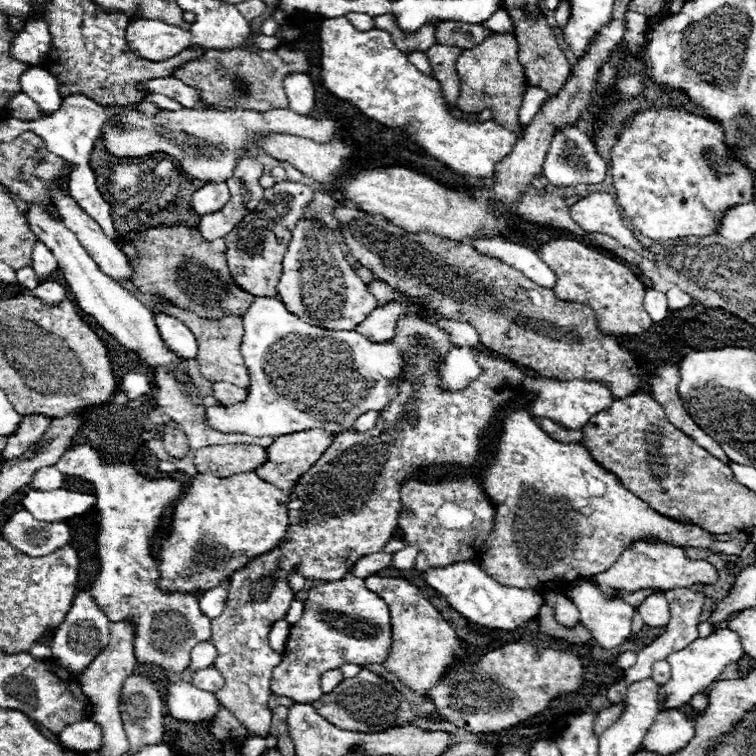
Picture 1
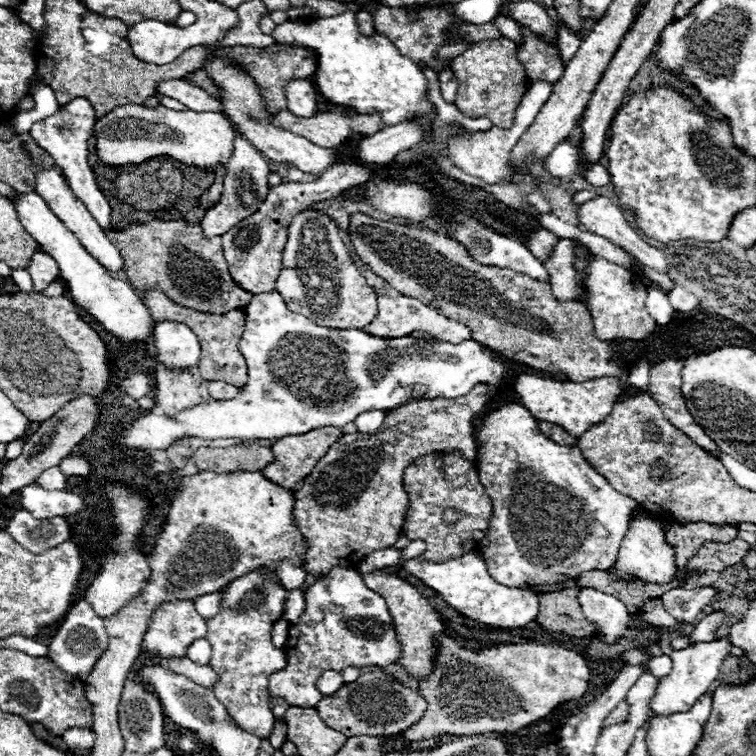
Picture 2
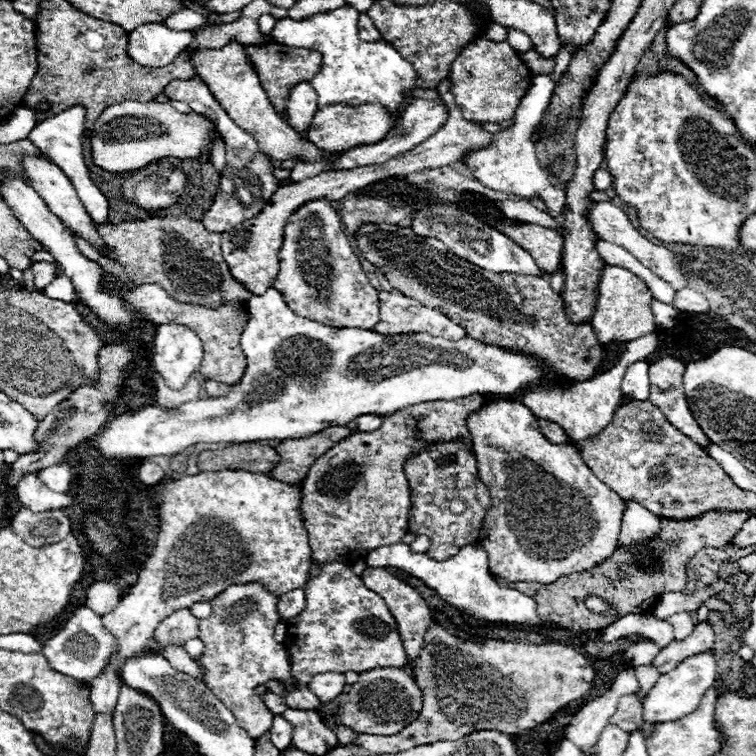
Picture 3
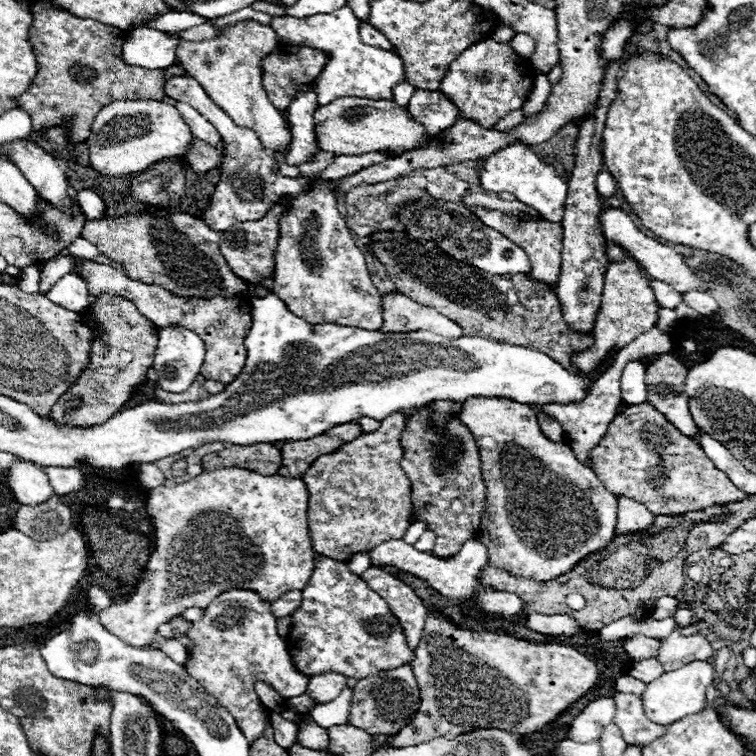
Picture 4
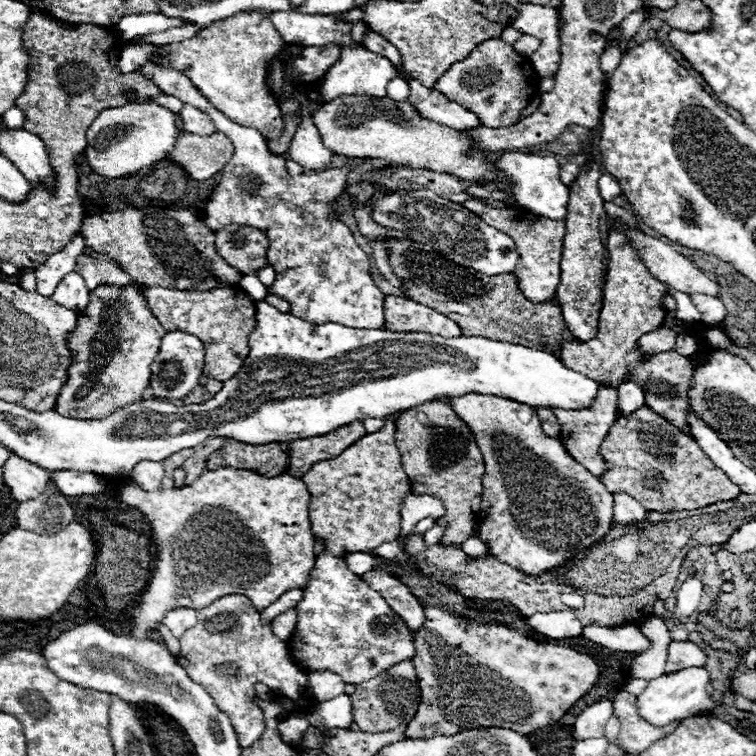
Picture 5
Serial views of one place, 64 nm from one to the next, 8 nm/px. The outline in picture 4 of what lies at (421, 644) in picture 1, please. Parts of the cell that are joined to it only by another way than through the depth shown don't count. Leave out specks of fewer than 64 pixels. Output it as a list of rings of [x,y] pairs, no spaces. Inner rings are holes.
[[[368,568],[362,574],[362,580],[366,580],[366,584],[370,584],[370,588],[374,588],[374,592],[378,592],[388,602],[388,608],[400,620],[410,650],[414,652],[428,616],[428,608],[424,606],[422,598],[418,598],[408,584],[400,582],[382,568]]]

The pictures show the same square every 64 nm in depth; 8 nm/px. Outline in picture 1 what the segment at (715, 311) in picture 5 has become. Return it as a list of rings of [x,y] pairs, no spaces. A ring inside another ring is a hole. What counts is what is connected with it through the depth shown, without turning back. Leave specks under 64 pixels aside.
[[[678,286],[670,288],[670,290],[666,292],[666,298],[668,298],[670,310],[682,310],[682,308],[686,308],[686,306],[692,304],[692,298],[690,298],[686,292],[682,292]]]

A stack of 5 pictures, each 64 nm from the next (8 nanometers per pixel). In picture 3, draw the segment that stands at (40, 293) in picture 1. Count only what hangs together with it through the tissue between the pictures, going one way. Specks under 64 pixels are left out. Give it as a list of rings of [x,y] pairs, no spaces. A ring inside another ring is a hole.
[[[58,268],[58,276],[45,288],[44,294],[52,299],[64,300],[73,305],[80,305],[80,298],[76,292],[71,280],[66,276],[60,276],[60,268]]]

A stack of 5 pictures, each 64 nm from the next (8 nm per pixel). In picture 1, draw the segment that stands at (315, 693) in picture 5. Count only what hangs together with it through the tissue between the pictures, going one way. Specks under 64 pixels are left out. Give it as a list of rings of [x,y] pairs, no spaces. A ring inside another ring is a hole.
[[[328,670],[328,672],[324,672],[322,678],[320,678],[322,692],[330,692],[330,690],[334,690],[340,682],[342,682],[342,672],[340,672],[340,670]]]

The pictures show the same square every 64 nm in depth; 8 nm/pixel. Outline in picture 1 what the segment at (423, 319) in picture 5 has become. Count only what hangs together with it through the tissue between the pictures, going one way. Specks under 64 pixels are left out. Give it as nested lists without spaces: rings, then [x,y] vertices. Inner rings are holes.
[[[386,304],[382,308],[376,308],[362,324],[358,324],[358,328],[354,328],[356,332],[362,332],[368,340],[390,340],[390,336],[394,336],[394,326],[396,326],[396,316],[400,314],[398,304]],[[440,318],[438,322],[444,330],[450,332],[450,338],[458,346],[478,346],[480,340],[476,336],[476,330],[468,322],[450,322],[446,318]]]

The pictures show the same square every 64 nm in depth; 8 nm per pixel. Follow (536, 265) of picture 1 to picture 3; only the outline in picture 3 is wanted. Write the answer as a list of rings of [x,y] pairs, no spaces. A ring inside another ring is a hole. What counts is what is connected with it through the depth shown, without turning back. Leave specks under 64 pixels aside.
[[[430,204],[428,208],[416,212],[412,228],[420,236],[434,236],[442,240],[448,248],[452,248],[458,256],[466,258],[468,262],[490,270],[490,272],[512,272],[512,274],[524,274],[524,276],[542,276],[544,272],[536,266],[534,258],[518,246],[514,240],[504,236],[502,232],[486,226],[476,216],[456,208],[454,204]]]

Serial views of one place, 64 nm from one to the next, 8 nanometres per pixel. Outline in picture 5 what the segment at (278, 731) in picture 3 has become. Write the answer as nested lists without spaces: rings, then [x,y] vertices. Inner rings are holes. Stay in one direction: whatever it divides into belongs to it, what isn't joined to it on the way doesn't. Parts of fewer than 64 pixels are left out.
[[[294,714],[288,720],[282,720],[278,725],[282,742],[298,746],[300,740],[302,740],[302,734],[306,732],[308,726],[310,726],[310,722],[308,722],[308,718],[304,714]]]

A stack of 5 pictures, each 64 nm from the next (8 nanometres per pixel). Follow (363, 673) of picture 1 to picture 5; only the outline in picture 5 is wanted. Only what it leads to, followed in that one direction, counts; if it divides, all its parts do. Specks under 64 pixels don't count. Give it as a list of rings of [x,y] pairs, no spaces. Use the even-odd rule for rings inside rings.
[[[404,660],[392,666],[390,670],[378,674],[374,680],[356,686],[356,692],[352,694],[352,718],[360,730],[388,732],[398,728],[400,724],[408,724],[416,714],[418,704],[420,704],[420,688],[414,664],[412,660]]]

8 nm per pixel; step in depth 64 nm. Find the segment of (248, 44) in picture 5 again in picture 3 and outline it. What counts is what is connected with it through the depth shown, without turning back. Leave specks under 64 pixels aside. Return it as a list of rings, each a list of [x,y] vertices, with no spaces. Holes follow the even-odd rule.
[[[228,44],[222,50],[206,50],[206,48],[196,48],[192,62],[196,66],[196,76],[200,76],[200,80],[210,88],[210,92],[214,92],[214,98],[222,104],[222,108],[226,108],[226,114],[242,128],[246,128],[246,132],[250,132],[254,136],[254,140],[258,140],[258,146],[262,148],[262,152],[266,152],[266,156],[270,156],[272,160],[288,160],[294,158],[296,162],[320,162],[322,160],[322,150],[316,148],[312,142],[300,138],[298,132],[294,132],[286,120],[274,112],[250,60],[246,58],[246,54],[242,52],[244,46],[240,44]]]

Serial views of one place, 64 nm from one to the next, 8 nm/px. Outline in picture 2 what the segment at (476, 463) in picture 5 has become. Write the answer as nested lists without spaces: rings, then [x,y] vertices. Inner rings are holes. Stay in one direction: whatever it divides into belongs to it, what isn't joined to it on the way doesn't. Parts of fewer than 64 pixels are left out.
[[[458,452],[450,456],[424,456],[406,468],[404,488],[410,504],[402,524],[402,534],[410,540],[426,540],[426,552],[420,554],[420,560],[452,560],[454,556],[478,548],[482,536],[486,536],[492,502],[480,484],[472,462],[464,460]]]

